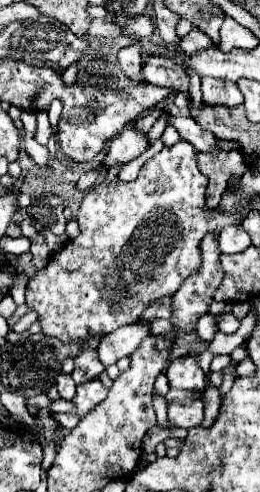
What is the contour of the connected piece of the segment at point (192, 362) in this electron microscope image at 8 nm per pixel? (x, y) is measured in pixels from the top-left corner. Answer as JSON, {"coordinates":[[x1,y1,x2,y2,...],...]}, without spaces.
{"coordinates":[[183,355,171,359,165,375,169,379,171,389,181,389,181,391,205,389,205,373,199,367,199,355]]}

